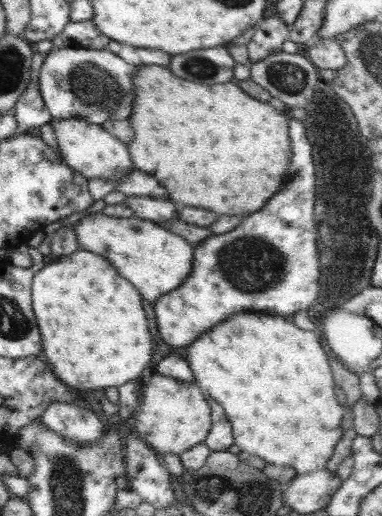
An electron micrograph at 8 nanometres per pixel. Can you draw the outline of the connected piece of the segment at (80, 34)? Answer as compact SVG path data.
M89 21L70 22L53 40L53 48L75 47L82 49L108 50L110 38L99 32Z

